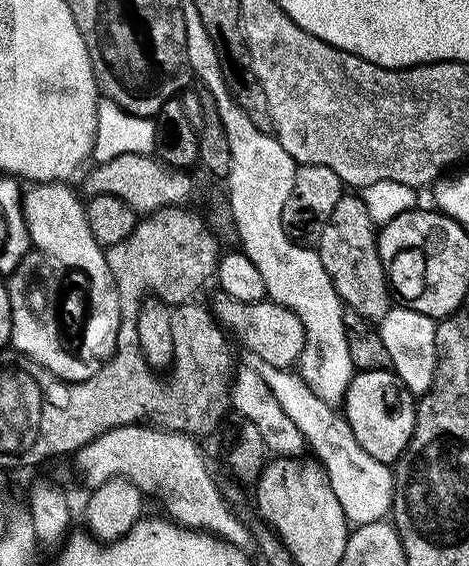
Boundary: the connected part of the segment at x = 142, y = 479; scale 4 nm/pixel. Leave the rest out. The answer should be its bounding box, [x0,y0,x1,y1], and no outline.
[73,424,253,548]

